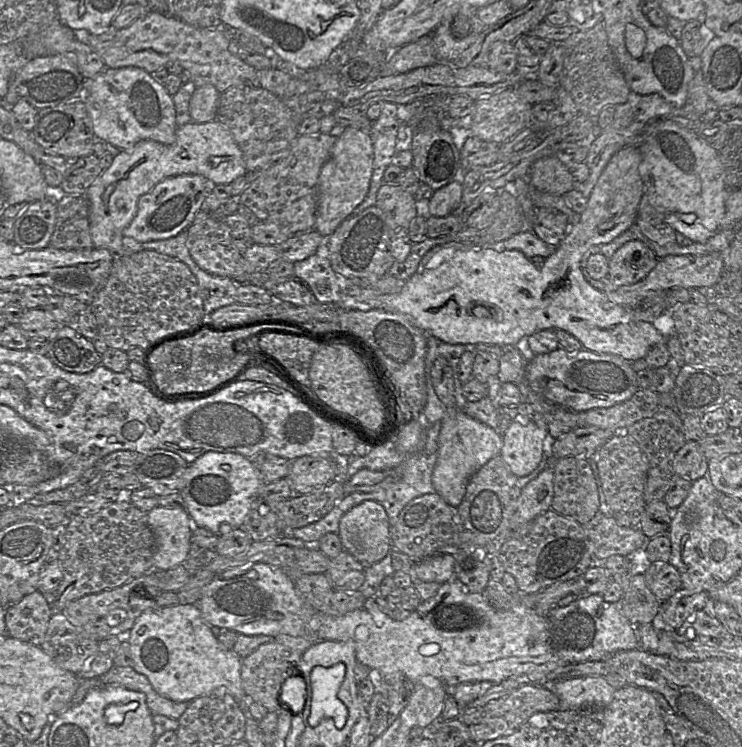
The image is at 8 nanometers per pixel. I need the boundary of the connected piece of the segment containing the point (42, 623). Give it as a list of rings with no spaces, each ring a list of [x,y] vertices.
[[[35,590],[6,608],[9,636],[40,647],[53,615],[43,593]]]

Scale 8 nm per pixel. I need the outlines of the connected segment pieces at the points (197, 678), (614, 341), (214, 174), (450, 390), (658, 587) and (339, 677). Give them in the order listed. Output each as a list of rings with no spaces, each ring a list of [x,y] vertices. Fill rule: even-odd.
[[[178,604],[158,607],[144,611],[125,636],[130,644],[132,668],[147,677],[156,692],[175,702],[190,702],[198,697],[225,688],[231,696],[241,703],[241,710],[248,712],[249,703],[243,689],[240,669],[242,660],[233,650],[227,650],[211,632],[196,604]]]
[[[630,146],[621,148],[610,159],[587,200],[586,209],[581,215],[575,215],[574,224],[571,224],[563,241],[546,259],[541,269],[537,269],[529,258],[517,250],[446,248],[432,257],[422,273],[415,273],[407,279],[398,293],[382,294],[370,285],[349,285],[344,289],[344,293],[367,304],[369,309],[406,315],[427,335],[449,344],[486,343],[515,346],[523,336],[529,337],[537,330],[561,329],[576,337],[582,348],[595,353],[617,355],[630,362],[644,359],[653,346],[666,343],[666,337],[653,323],[636,321],[631,317],[629,308],[610,302],[603,291],[595,289],[585,280],[581,269],[581,259],[589,248],[611,242],[635,223],[638,206],[644,194],[639,173],[641,159],[640,151]],[[476,305],[488,308],[491,316],[473,315],[472,310]]]
[[[216,119],[207,123],[191,121],[177,127],[176,139],[171,145],[164,145],[153,140],[141,140],[130,149],[122,150],[117,154],[111,165],[100,174],[85,193],[89,204],[89,229],[94,248],[107,249],[115,257],[125,253],[134,253],[127,252],[123,246],[123,230],[135,217],[139,198],[162,180],[178,175],[198,174],[212,181],[215,185],[229,184],[237,177],[245,175],[246,172],[246,164],[241,149],[228,128]]]
[[[439,356],[435,359],[430,376],[435,393],[445,406],[445,413],[440,421],[438,452],[432,473],[432,484],[436,493],[447,504],[457,508],[463,499],[469,478],[491,458],[499,455],[503,437],[457,407],[453,371],[445,357]]]
[[[648,562],[650,565],[645,571],[644,578],[648,588],[656,596],[660,603],[667,601],[676,591],[681,588],[681,577],[678,570],[669,562]]]
[[[343,663],[331,667],[316,666],[310,673],[312,700],[308,724],[314,728],[322,720],[331,719],[337,729],[342,729],[347,720],[346,706],[337,698],[340,684],[345,676]]]

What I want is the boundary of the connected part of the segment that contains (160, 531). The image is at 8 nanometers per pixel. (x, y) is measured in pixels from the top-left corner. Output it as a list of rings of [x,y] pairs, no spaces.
[[[156,506],[147,513],[155,548],[154,569],[168,570],[189,557],[193,522],[185,508]]]

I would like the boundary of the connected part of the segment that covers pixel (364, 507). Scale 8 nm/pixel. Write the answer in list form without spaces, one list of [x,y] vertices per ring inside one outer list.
[[[364,501],[346,512],[337,534],[344,550],[365,566],[391,553],[388,516],[378,502]]]

